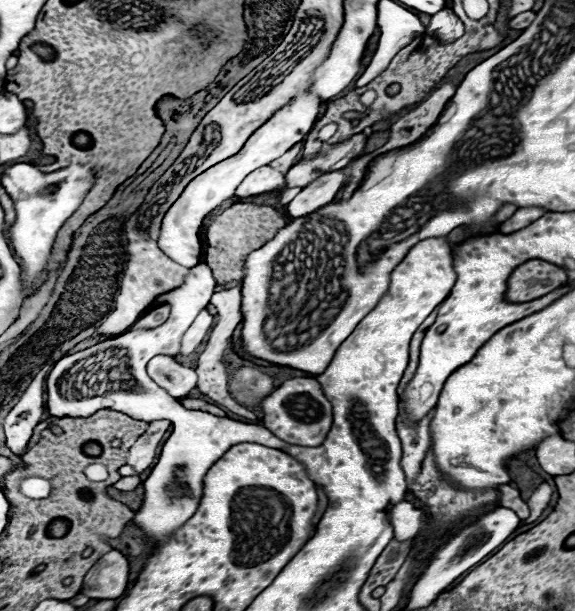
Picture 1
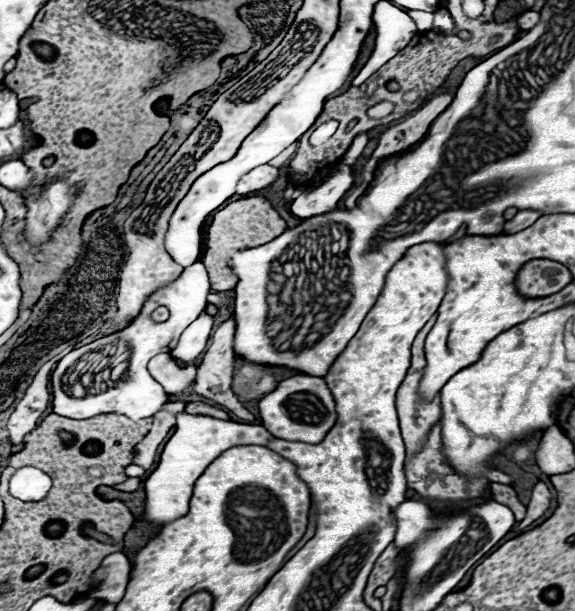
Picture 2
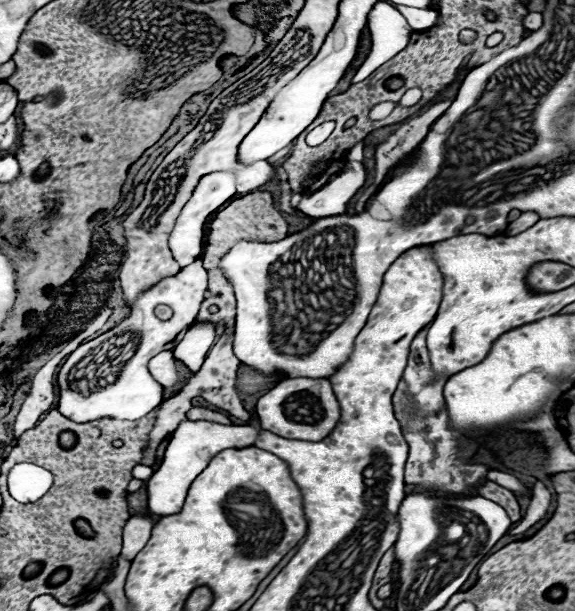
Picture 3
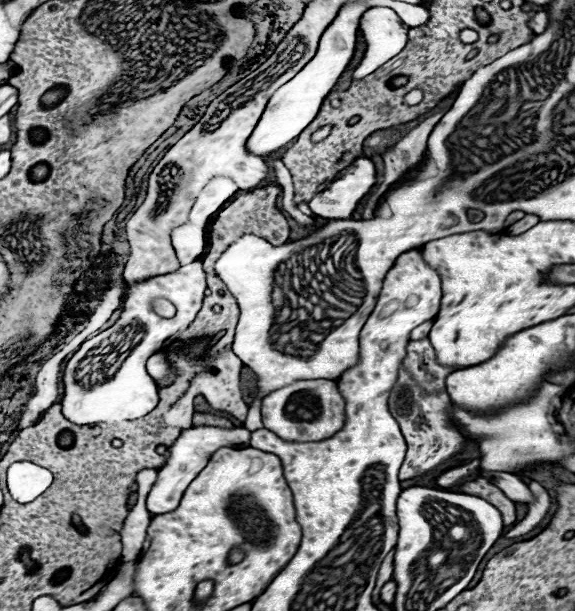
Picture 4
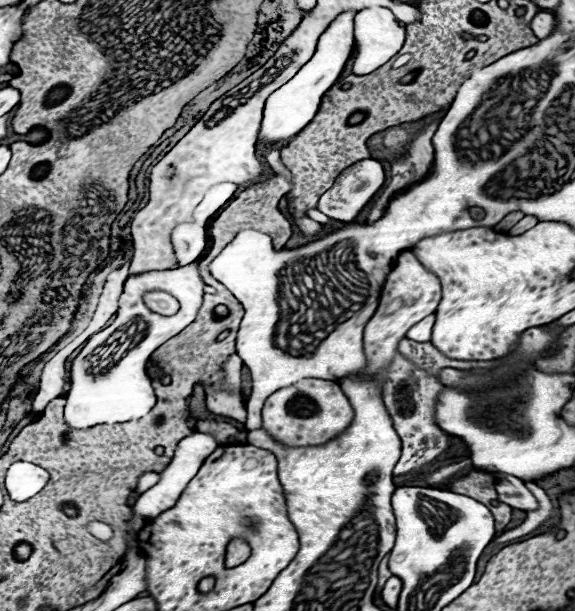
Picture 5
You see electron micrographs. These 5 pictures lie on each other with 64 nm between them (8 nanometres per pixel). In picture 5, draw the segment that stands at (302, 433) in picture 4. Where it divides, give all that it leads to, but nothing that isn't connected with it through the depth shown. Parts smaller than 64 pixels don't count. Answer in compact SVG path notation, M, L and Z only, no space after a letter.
M306 378L276 390L262 408L262 428L284 446L320 446L342 434L354 420L354 408L332 380Z

